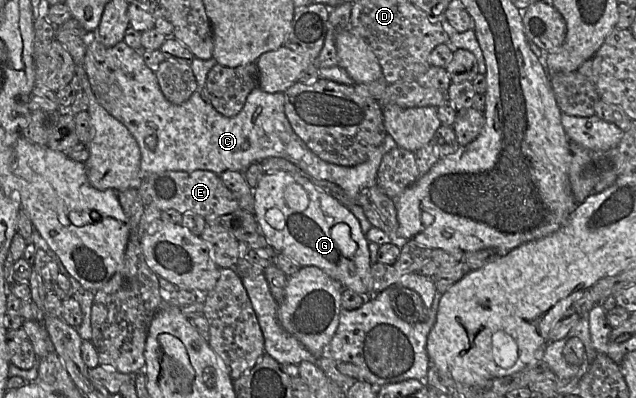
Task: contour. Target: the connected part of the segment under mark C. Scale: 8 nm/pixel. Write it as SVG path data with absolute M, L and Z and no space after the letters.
M87 33L81 38L87 45L83 67L97 102L111 116L125 125L138 143L141 154L140 179L165 171L207 170L220 175L228 170L244 171L253 163L261 163L270 157L279 157L295 164L315 179L338 185L349 197L357 198L361 191L367 191L377 185L377 173L383 155L397 147L393 138L387 134L376 152L364 163L347 167L325 162L317 157L293 131L285 114L284 93L267 93L256 87L248 95L239 114L231 118L217 112L211 103L206 103L201 98L200 92L197 91L185 103L174 105L163 95L156 74L146 65L141 50L130 48L124 40L113 47L106 47L97 39L96 33Z

